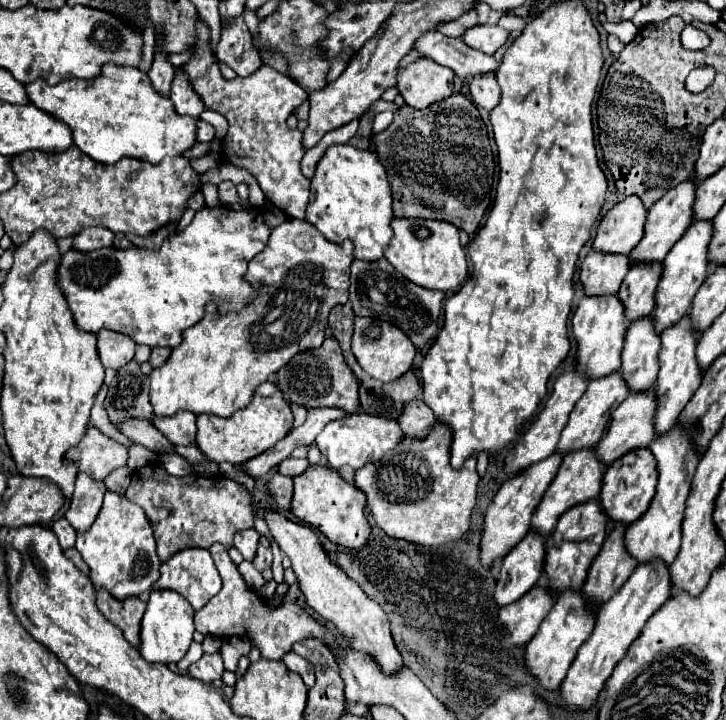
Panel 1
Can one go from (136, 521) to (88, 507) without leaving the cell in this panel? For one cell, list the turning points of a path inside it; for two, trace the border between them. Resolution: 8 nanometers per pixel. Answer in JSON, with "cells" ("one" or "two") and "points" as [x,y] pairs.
{"cells":"two","points":[[77,531],[85,532],[86,530],[88,530],[88,528],[92,527],[94,520],[97,520],[98,512],[102,507],[102,502],[107,491]]}

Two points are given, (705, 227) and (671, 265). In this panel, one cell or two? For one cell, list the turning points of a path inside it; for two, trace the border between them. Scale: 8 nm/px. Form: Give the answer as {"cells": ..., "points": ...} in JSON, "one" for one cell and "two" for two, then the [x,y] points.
{"cells":"one","points":[[700,240]]}

